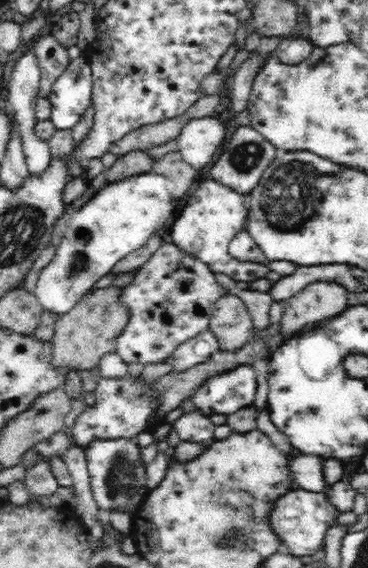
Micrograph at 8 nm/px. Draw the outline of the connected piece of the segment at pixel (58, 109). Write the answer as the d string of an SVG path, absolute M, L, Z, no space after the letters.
M83 56L70 61L69 66L52 84L49 100L50 122L55 129L71 129L91 104L92 70Z

